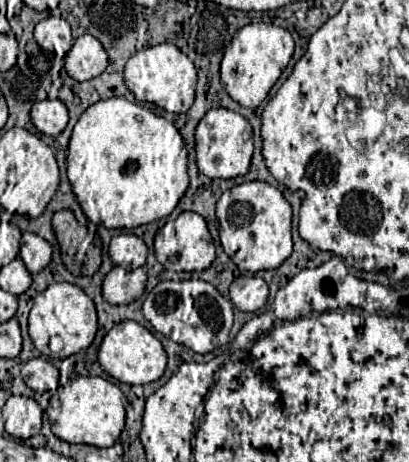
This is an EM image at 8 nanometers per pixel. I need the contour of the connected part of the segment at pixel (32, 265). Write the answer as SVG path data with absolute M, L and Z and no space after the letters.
M24 233L20 241L20 257L26 269L36 275L40 273L52 259L52 245L34 233Z

